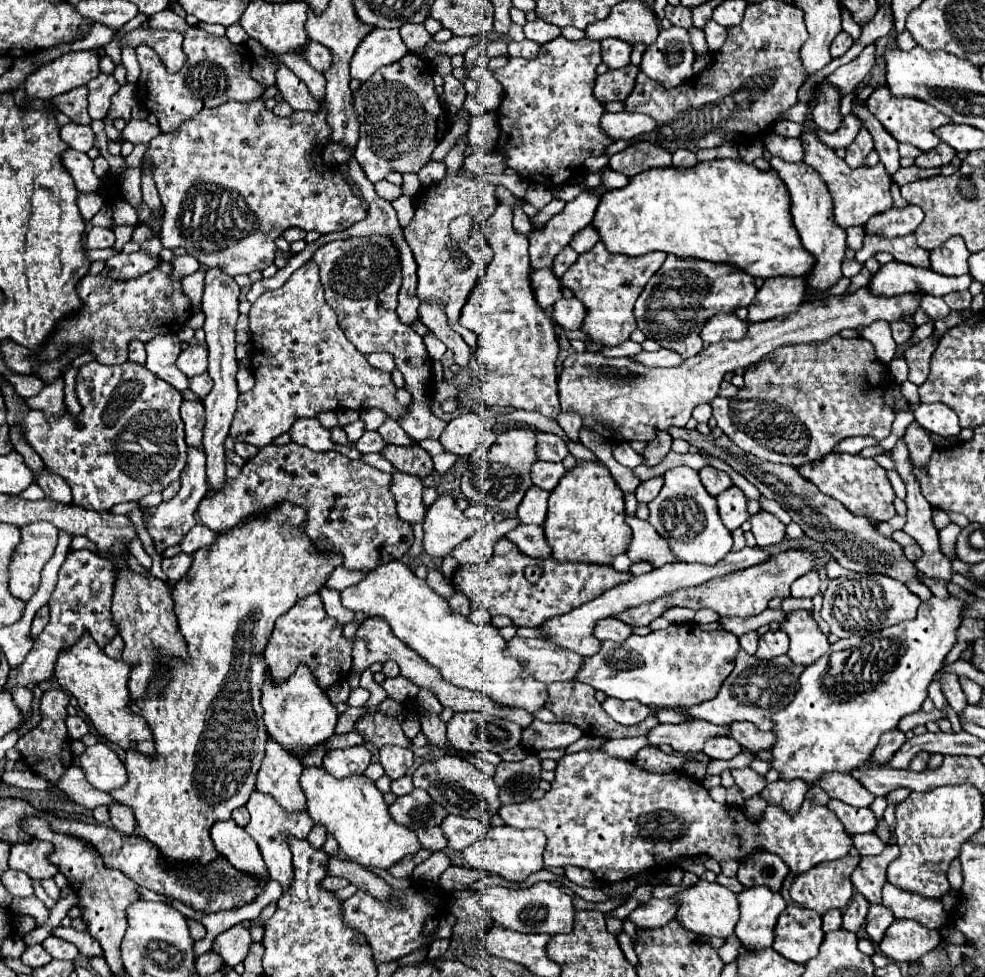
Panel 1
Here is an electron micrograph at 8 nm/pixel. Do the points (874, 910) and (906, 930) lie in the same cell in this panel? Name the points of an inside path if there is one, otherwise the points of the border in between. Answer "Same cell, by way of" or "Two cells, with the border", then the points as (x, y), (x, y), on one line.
Two cells, with the border (879, 944), (883, 940), (883, 937), (885, 936), (887, 929), (891, 926), (891, 923), (895, 921), (895, 919)

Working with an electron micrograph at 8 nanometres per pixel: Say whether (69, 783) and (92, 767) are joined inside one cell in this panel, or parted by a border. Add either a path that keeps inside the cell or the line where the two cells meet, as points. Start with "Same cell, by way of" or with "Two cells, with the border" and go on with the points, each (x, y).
Two cells, with the border (72, 764), (81, 766), (81, 769), (83, 769), (83, 773), (85, 774), (87, 781), (94, 788), (97, 788), (99, 791), (110, 794)

